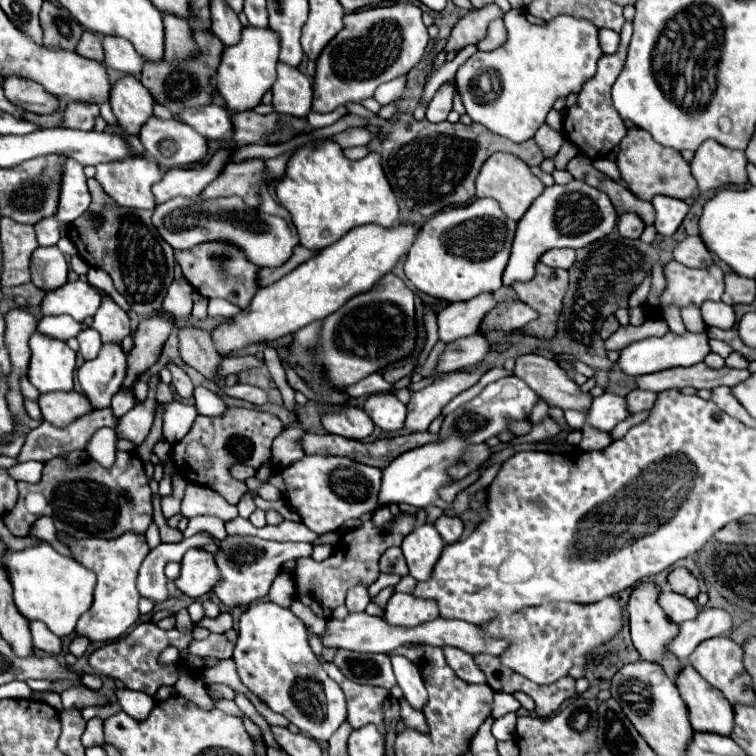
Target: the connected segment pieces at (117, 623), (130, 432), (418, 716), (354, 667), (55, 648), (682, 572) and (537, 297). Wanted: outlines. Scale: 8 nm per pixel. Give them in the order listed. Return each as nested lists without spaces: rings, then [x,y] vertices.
[[[132,532],[122,534],[116,540],[102,540],[102,538],[86,538],[86,540],[74,538],[72,540],[66,534],[58,538],[70,548],[72,556],[82,566],[86,566],[98,576],[98,584],[94,590],[94,604],[86,614],[80,616],[76,624],[76,634],[86,636],[90,642],[108,642],[108,640],[120,638],[140,616],[138,612],[140,592],[136,588],[136,578],[138,578],[138,568],[142,560],[150,552],[146,538]]]
[[[154,376],[148,386],[148,400],[144,404],[136,404],[126,416],[120,418],[120,424],[116,424],[116,436],[130,440],[136,446],[141,445],[148,436],[150,428],[152,428],[152,420],[154,420],[154,408],[156,408],[156,398],[154,398],[154,386],[160,378]]]
[[[406,698],[400,700],[400,718],[402,718],[402,722],[404,722],[406,726],[410,726],[410,728],[414,728],[414,730],[418,730],[418,732],[426,732],[426,730],[428,730],[428,724],[426,724],[422,712],[414,710],[414,708],[406,702]]]
[[[336,652],[336,666],[342,674],[358,684],[382,686],[386,690],[396,686],[396,678],[390,666],[390,658],[386,654],[362,654],[362,652]]]
[[[30,622],[30,632],[32,632],[32,644],[34,644],[34,648],[44,650],[44,652],[54,654],[54,656],[60,654],[62,642],[60,642],[60,638],[56,638],[46,628],[46,624],[42,624],[42,622]]]
[[[676,568],[668,576],[668,584],[670,584],[670,590],[672,592],[678,592],[682,596],[690,596],[690,600],[694,600],[700,594],[698,580],[686,568]]]
[[[538,264],[534,280],[516,284],[514,290],[522,302],[540,314],[538,320],[524,326],[524,332],[538,338],[552,338],[556,332],[558,314],[562,310],[562,298],[568,290],[568,272]]]

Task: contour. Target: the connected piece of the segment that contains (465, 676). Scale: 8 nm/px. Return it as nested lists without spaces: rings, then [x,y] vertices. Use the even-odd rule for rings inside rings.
[[[442,648],[448,664],[456,672],[456,676],[468,684],[486,684],[484,672],[480,672],[480,666],[474,662],[474,658],[458,648]]]

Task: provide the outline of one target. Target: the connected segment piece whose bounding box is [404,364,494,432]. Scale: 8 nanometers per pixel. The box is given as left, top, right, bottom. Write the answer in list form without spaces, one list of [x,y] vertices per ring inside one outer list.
[[[482,364],[472,372],[452,372],[446,374],[444,378],[434,380],[430,386],[414,392],[408,404],[408,418],[404,428],[412,432],[428,430],[430,422],[442,414],[442,408],[460,392],[472,388],[482,378],[482,374],[486,374],[490,368],[494,366]]]

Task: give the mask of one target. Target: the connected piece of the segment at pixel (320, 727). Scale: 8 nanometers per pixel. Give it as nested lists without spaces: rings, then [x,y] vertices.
[[[268,600],[254,602],[238,622],[238,642],[232,658],[242,684],[316,742],[330,740],[346,720],[344,692],[322,670],[308,644],[306,626],[288,608]]]

